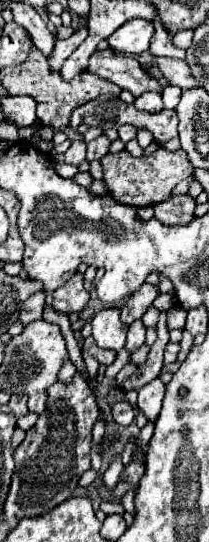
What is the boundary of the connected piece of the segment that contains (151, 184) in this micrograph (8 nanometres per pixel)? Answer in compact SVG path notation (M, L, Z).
M159 148L151 156L141 156L141 158L135 158L127 150L123 150L119 154L105 154L99 162L103 166L103 182L109 188L111 196L119 204L127 204L127 206L135 206L135 208L153 206L153 204L167 200L171 196L173 188L181 180L185 180L193 174L193 166L191 166L185 150L169 152L165 148Z

